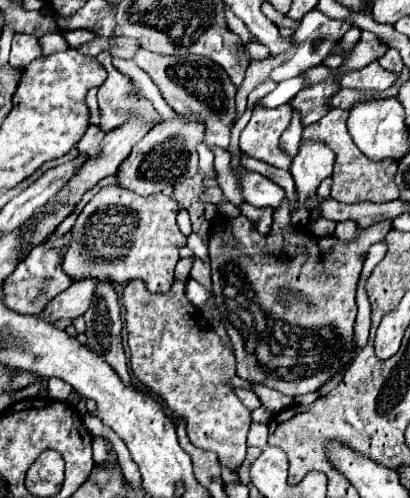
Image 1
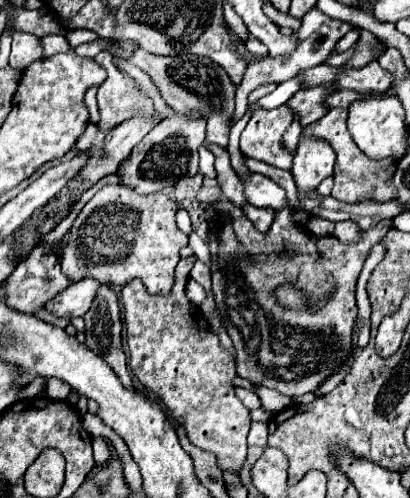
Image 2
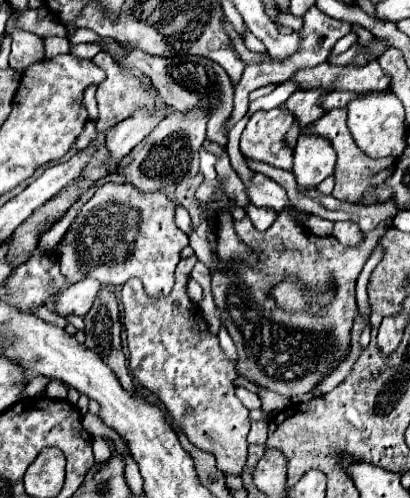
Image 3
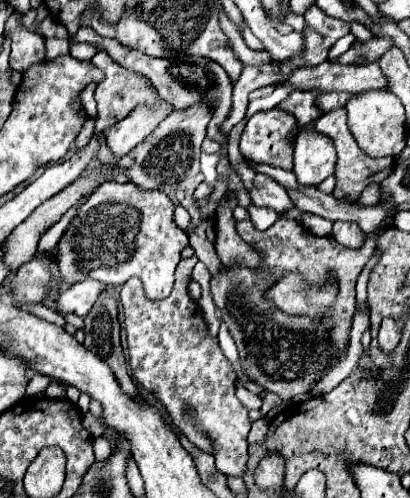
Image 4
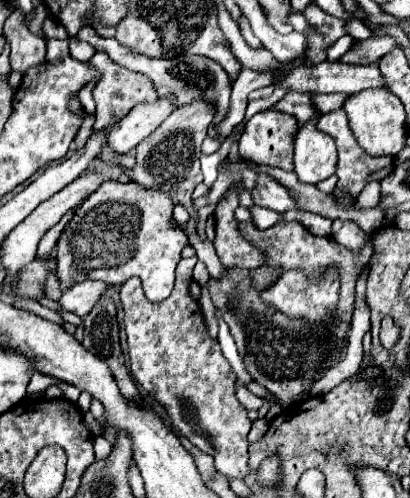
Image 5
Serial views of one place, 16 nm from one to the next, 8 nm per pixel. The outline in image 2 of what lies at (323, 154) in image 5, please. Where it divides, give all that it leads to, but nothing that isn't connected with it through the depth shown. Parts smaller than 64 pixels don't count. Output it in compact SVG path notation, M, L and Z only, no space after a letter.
M300 136L292 166L300 194L316 190L324 178L332 176L334 162L336 152L332 152L330 144L324 144L324 140L304 140L304 136Z

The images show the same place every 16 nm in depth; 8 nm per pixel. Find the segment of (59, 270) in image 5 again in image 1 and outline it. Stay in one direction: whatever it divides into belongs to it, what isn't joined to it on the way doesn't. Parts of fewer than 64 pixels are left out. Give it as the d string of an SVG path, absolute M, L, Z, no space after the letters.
M116 184L100 188L100 192L84 206L80 212L76 224L72 226L68 240L70 246L66 248L66 254L62 258L62 270L72 278L72 282L78 282L82 278L96 278L100 282L110 284L126 284L132 278L140 278L150 292L164 294L174 284L174 268L172 264L178 264L180 248L186 244L186 236L180 232L176 224L176 212L182 206L172 200L166 194L150 194L140 196L128 188L120 188Z

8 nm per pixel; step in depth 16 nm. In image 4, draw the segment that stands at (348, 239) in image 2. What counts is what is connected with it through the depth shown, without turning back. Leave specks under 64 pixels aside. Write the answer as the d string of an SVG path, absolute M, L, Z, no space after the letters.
M336 220L334 230L332 230L332 238L348 248L360 248L360 244L364 244L364 232L358 228L356 222Z

